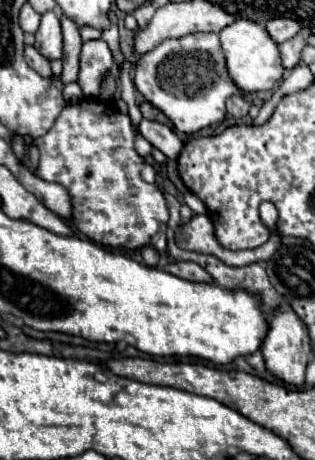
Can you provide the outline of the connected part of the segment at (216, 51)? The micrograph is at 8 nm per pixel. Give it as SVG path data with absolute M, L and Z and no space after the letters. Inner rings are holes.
M188 34L176 40L166 40L152 52L144 54L136 64L134 84L138 92L158 110L162 110L178 132L194 134L206 126L220 124L226 116L224 102L240 90L228 80L220 40L216 34Z

